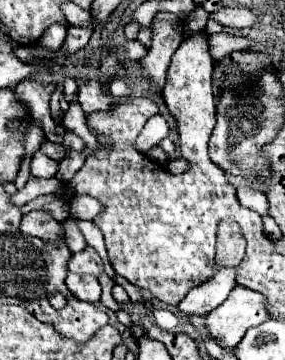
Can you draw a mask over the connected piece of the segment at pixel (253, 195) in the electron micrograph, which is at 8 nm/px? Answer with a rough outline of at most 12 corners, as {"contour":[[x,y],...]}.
{"contour":[[239,189],[241,205],[257,211],[261,217],[269,215],[265,193]]}

